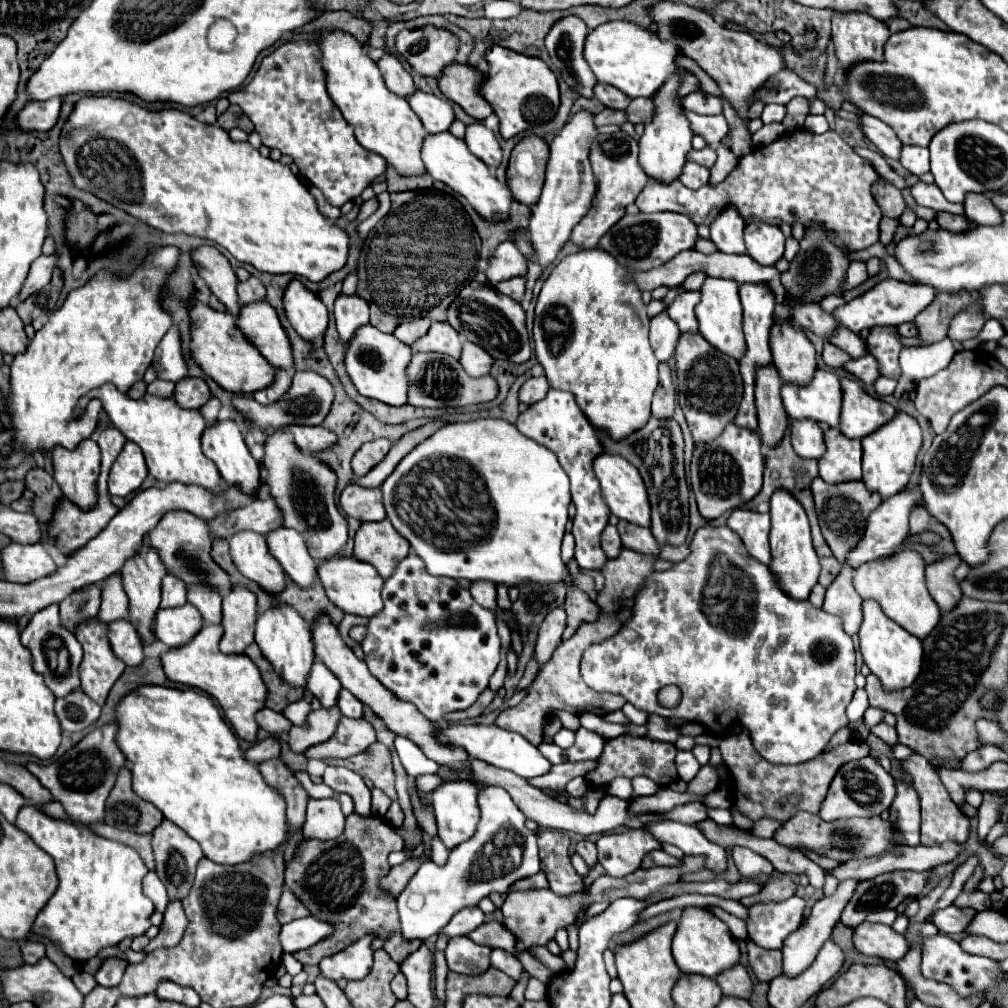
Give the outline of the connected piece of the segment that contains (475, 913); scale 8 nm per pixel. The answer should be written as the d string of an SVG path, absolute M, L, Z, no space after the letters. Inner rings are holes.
M463 908L449 920L445 928L441 928L439 934L445 934L447 938L453 936L469 936L475 928L479 928L485 922L485 914L479 908Z

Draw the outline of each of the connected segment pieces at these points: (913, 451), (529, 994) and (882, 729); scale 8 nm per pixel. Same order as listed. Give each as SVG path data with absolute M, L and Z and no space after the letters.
M897 412L891 424L895 424L891 430L889 430L889 424L885 424L861 440L863 444L863 484L869 488L869 492L877 492L881 498L889 498L907 486L915 470L919 450L923 446L921 428L915 418L911 418L905 412Z
M531 978L527 984L527 990L525 990L525 998L527 1000L543 1000L545 992L547 992L547 986L543 982L539 982L537 978Z
M879 722L877 726L873 726L873 728L871 728L871 732L873 732L873 734L877 734L877 736L879 736L883 742L887 742L889 746L897 746L897 744L899 744L895 728L893 728L893 726L887 726L885 722Z

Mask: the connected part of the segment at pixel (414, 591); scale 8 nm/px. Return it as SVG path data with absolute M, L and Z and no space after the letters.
M413 552L399 562L393 576L385 580L383 586L383 610L369 618L367 636L361 642L365 652L365 662L371 674L399 700L411 702L417 710L431 722L441 722L445 714L469 708L477 696L487 688L499 664L499 634L493 612L481 608L473 596L459 588L453 578L431 576L419 556Z

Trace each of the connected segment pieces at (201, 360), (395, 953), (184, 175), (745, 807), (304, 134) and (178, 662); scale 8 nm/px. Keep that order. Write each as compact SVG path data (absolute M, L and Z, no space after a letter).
M193 300L191 304L191 354L203 372L227 392L253 394L261 388L269 388L275 380L275 368L261 356L261 352L257 352L255 344L245 338L237 328L235 318L229 312L217 312L199 300Z
M347 816L345 830L335 840L301 840L285 870L285 886L309 908L311 916L333 924L333 936L321 940L313 948L299 950L293 956L301 964L319 964L321 958L341 952L361 936L373 932L375 938L383 938L383 948L395 962L401 962L407 954L421 946L421 940L403 940L397 920L397 902L393 894L379 888L381 878L389 874L387 856L395 850L403 850L403 838L395 828L379 816Z
M83 96L79 102L75 102L69 118L67 118L67 136L65 142L61 142L61 156L63 162L69 170L69 176L73 180L73 184L81 190L87 190L91 194L95 194L97 198L125 210L127 214L139 218L141 222L161 230L161 232L183 232L183 234L191 234L191 236L201 236L207 240L217 242L219 246L227 248L231 252L233 258L237 258L239 262L247 262L253 264L257 270L261 272L269 272L269 274L293 274L293 276L305 276L313 282L323 280L325 276L329 276L331 272L339 270L345 260L347 260L347 248L349 248L349 238L347 234L335 226L333 222L329 222L327 218L323 218L317 210L315 198L309 194L309 190L297 180L297 176L291 172L289 166L265 158L259 154L259 150L255 150L249 142L233 142L229 138L229 132L225 132L221 126L217 124L205 124L199 122L197 118L193 118L187 112L181 112L177 108L163 108L163 110L147 110L131 100L119 98L119 96Z
M749 732L731 734L725 736L719 744L719 750L723 754L723 762L735 782L734 808L747 816L749 820L757 822L761 818L771 818L777 822L787 822L797 812L811 812L817 814L819 806L827 794L827 788L837 772L837 768L845 762L859 760L861 756L867 756L869 746L865 742L851 742L833 748L831 752L825 752L805 764L775 765L765 762L751 746Z
M309 42L281 44L263 58L247 86L229 94L229 102L241 106L267 148L279 148L281 154L289 154L299 174L317 186L329 204L337 208L357 198L387 168L383 156L365 150L355 140L353 128L335 118L339 112L325 90L325 72L317 48Z
M215 624L203 626L201 632L193 638L193 642L181 648L169 650L161 656L163 670L169 680L185 684L185 686L201 688L203 692L213 696L223 708L237 736L247 742L253 742L259 730L255 714L265 706L265 682L261 680L261 672L253 664L253 660L249 660L249 656L219 652L221 636L223 636L223 626L215 626Z

